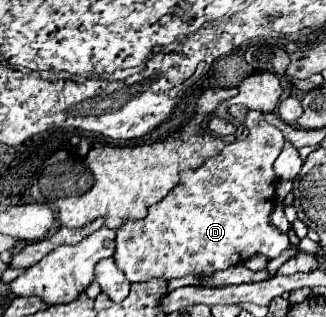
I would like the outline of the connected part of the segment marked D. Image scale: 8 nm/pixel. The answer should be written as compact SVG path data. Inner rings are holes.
M248 111L246 115L248 135L228 143L220 155L206 159L200 167L180 173L180 185L164 197L164 201L150 205L148 215L140 221L128 221L116 231L116 249L114 261L124 271L130 283L148 281L154 277L174 279L190 273L210 275L218 269L228 269L230 265L242 263L254 253L264 253L268 259L280 257L286 249L292 249L290 239L270 223L270 211L274 209L274 189L276 175L272 163L282 151L284 137L282 131L268 125L260 111Z

